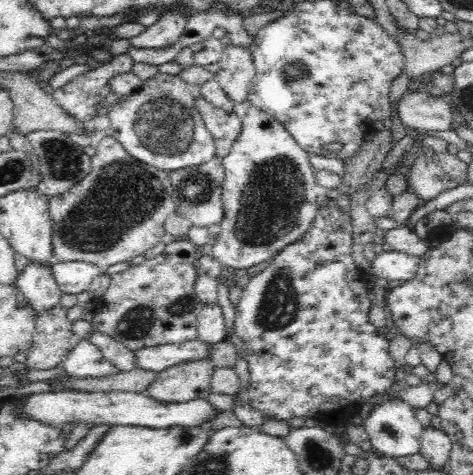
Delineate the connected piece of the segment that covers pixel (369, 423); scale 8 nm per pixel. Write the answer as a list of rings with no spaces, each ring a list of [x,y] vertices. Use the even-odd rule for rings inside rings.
[[[399,395],[397,397],[394,400],[376,405],[367,418],[364,419],[364,429],[368,433],[375,451],[382,453],[385,457],[392,458],[419,453],[421,435],[424,431],[424,426],[416,419],[414,408],[402,401]]]

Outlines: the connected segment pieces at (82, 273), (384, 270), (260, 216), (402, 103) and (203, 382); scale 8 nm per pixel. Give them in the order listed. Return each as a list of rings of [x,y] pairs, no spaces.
[[[82,261],[53,262],[51,269],[60,290],[72,295],[87,290],[92,280],[101,273],[97,266]]]
[[[382,251],[370,265],[370,274],[381,281],[412,280],[419,269],[420,257],[402,254],[401,252]]]
[[[248,100],[236,104],[234,112],[240,117],[242,130],[230,152],[222,159],[225,170],[221,192],[224,216],[219,224],[219,235],[213,237],[212,255],[222,266],[247,270],[260,262],[268,261],[282,248],[296,242],[308,232],[320,208],[316,193],[319,184],[315,181],[315,168],[308,159],[307,151],[301,148],[282,123],[252,106]]]
[[[406,90],[395,107],[400,121],[416,131],[452,128],[452,109],[446,97],[421,90]]]
[[[209,358],[180,362],[158,372],[156,380],[145,394],[162,403],[182,403],[190,400],[206,400],[211,393],[210,379],[215,366]]]

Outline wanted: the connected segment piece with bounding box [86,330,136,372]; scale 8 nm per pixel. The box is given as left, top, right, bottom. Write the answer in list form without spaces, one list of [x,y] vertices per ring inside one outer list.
[[[92,330],[90,336],[86,336],[86,339],[96,345],[104,353],[106,360],[112,362],[119,372],[130,372],[130,370],[136,368],[134,351],[114,340],[111,336]]]

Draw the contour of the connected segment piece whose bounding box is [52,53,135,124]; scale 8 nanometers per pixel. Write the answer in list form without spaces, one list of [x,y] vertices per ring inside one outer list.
[[[127,53],[112,57],[103,66],[72,78],[52,95],[64,112],[90,124],[94,116],[104,111],[104,98],[112,92],[110,80],[118,74],[131,72],[134,64]]]

